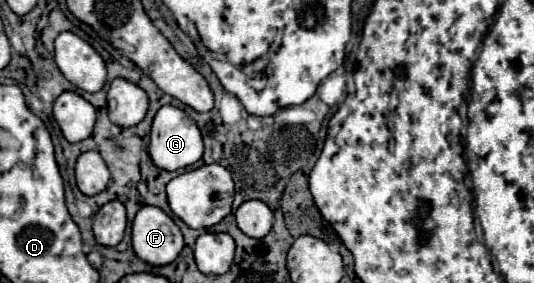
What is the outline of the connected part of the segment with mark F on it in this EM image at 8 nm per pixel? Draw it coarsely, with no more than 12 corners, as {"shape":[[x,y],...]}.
{"shape":[[157,207],[139,209],[131,245],[161,267],[177,259],[183,235]]}

